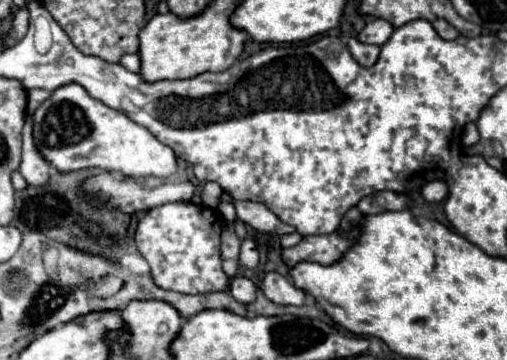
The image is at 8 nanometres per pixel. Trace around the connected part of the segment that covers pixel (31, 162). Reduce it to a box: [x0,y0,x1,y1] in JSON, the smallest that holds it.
[20,113,50,187]

